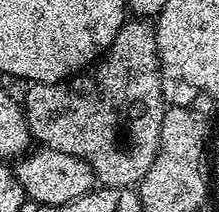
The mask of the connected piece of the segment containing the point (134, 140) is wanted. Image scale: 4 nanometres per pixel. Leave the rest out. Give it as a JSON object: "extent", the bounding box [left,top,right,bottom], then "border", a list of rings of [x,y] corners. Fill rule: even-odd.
{"extent":[23,19,167,189],"border":[[[129,19],[115,35],[111,47],[88,69],[82,69],[67,81],[30,84],[23,106],[29,124],[29,136],[38,146],[75,155],[93,169],[98,186],[106,189],[131,189],[140,186],[157,154],[157,141],[163,131],[167,108],[166,86],[161,80],[161,65],[157,61],[155,28],[148,20]]]}

